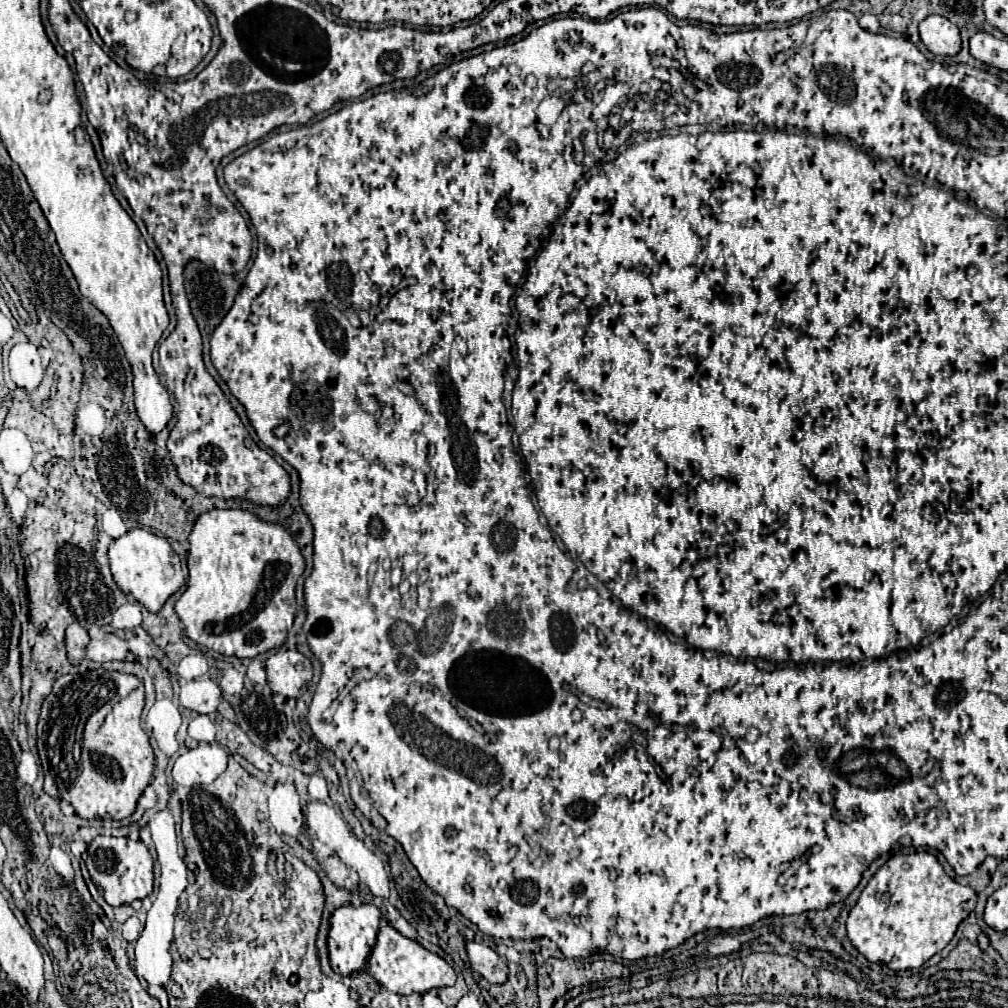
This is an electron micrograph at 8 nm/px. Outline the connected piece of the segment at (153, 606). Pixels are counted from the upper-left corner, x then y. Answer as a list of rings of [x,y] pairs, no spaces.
[[[134,528],[126,532],[122,538],[114,540],[108,550],[110,568],[114,582],[124,594],[130,594],[138,600],[148,612],[158,612],[164,602],[184,584],[184,574],[180,568],[180,558],[172,550],[166,538],[156,536],[146,528]]]

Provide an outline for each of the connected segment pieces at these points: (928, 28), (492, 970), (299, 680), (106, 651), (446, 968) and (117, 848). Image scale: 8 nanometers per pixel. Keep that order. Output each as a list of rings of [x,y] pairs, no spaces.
[[[928,16],[920,22],[920,38],[934,56],[956,56],[960,52],[960,32],[944,16]]]
[[[470,940],[466,942],[466,954],[468,954],[472,970],[480,972],[488,982],[504,984],[508,980],[506,962],[490,946]]]
[[[278,650],[266,660],[268,686],[286,698],[300,698],[312,680],[312,664],[298,650]]]
[[[104,634],[102,638],[90,640],[86,648],[86,658],[94,662],[110,662],[110,660],[124,660],[128,654],[126,640],[114,636],[114,634]]]
[[[382,924],[378,930],[376,944],[366,960],[366,972],[370,976],[374,976],[390,992],[396,992],[396,994],[412,994],[412,992],[424,994],[432,988],[452,986],[456,982],[456,972],[446,960],[442,960],[440,956],[422,948],[416,940],[402,938],[402,934],[398,934],[398,930],[394,930],[392,926],[386,926],[386,924]]]
[[[96,836],[88,844],[86,868],[90,872],[92,882],[102,890],[104,900],[110,906],[130,904],[134,900],[142,900],[152,892],[154,872],[152,872],[152,856],[144,842],[116,836]]]

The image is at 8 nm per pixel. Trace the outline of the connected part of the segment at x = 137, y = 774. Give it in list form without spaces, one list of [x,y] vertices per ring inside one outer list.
[[[98,668],[98,670],[84,672],[84,674],[66,674],[66,676],[60,676],[54,682],[52,692],[44,698],[42,712],[40,712],[40,718],[38,718],[38,754],[40,754],[42,770],[44,770],[44,776],[46,776],[46,782],[44,782],[46,794],[70,802],[80,818],[88,818],[88,820],[102,818],[102,816],[110,816],[112,820],[124,820],[124,818],[128,818],[136,810],[136,802],[142,796],[144,788],[150,784],[152,772],[154,772],[154,752],[152,752],[152,746],[148,742],[146,732],[140,726],[142,708],[144,708],[144,686],[132,674],[122,674],[122,672],[114,672],[114,670],[106,672],[106,670]]]

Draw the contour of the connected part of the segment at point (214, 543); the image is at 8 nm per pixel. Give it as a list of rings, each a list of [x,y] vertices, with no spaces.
[[[210,510],[198,518],[188,540],[190,580],[176,602],[176,614],[184,622],[186,636],[200,646],[240,660],[282,646],[296,614],[296,580],[306,566],[294,538],[280,524],[262,522],[246,510]]]

